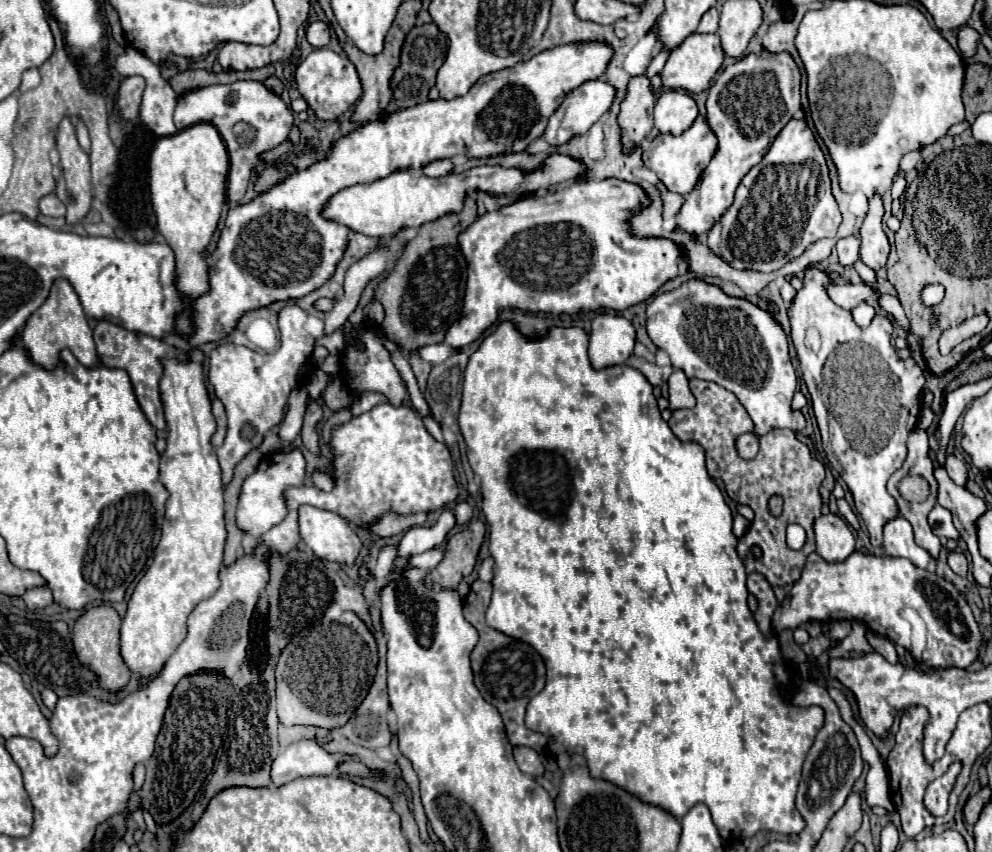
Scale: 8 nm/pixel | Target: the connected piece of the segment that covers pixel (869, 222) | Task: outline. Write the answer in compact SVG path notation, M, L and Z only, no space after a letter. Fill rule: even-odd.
M874 196L860 228L860 260L870 268L884 268L890 254L890 244L882 230L882 214L882 200L880 196Z

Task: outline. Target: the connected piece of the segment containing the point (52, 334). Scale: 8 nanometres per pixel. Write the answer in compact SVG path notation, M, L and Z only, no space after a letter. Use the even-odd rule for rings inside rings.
M64 280L56 282L52 286L48 300L30 316L26 328L22 330L22 346L28 358L46 370L54 370L60 364L60 352L64 348L68 348L82 366L86 368L96 366L96 346L92 340L92 330L86 322L82 304L68 282Z

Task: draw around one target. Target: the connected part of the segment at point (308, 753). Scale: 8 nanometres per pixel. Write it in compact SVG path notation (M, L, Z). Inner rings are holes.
M298 742L280 752L272 764L272 786L284 786L300 776L328 776L344 756L332 756L316 742Z

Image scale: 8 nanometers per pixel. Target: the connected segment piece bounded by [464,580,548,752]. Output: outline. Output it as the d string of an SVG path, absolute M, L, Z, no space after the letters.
M476 580L470 586L470 594L464 600L464 618L480 634L480 640L478 640L478 644L472 650L472 656L470 656L472 658L474 684L480 690L482 698L498 708L498 712L504 720L510 744L512 746L518 746L518 744L528 746L528 748L534 748L534 750L542 752L548 744L548 738L544 734L532 732L524 726L524 708L530 702L530 698L536 696L546 684L544 662L542 662L540 654L530 644L526 644L522 640L516 640L516 638L510 638L510 636L490 628L490 626L486 626L484 612L490 604L490 596L492 596L492 584Z

